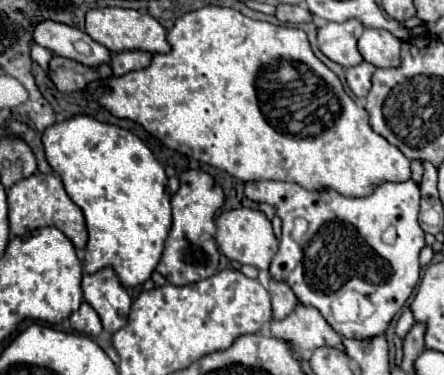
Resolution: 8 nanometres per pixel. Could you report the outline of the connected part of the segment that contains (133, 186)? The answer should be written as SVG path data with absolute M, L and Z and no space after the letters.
M73 116L65 122L57 122L47 132L43 132L43 146L49 166L61 178L69 198L81 208L87 224L87 254L85 272L93 274L105 266L111 266L125 288L143 284L151 278L161 252L163 242L171 228L171 204L167 174L163 166L155 160L153 152L143 144L141 138L113 124L99 122L91 116Z

